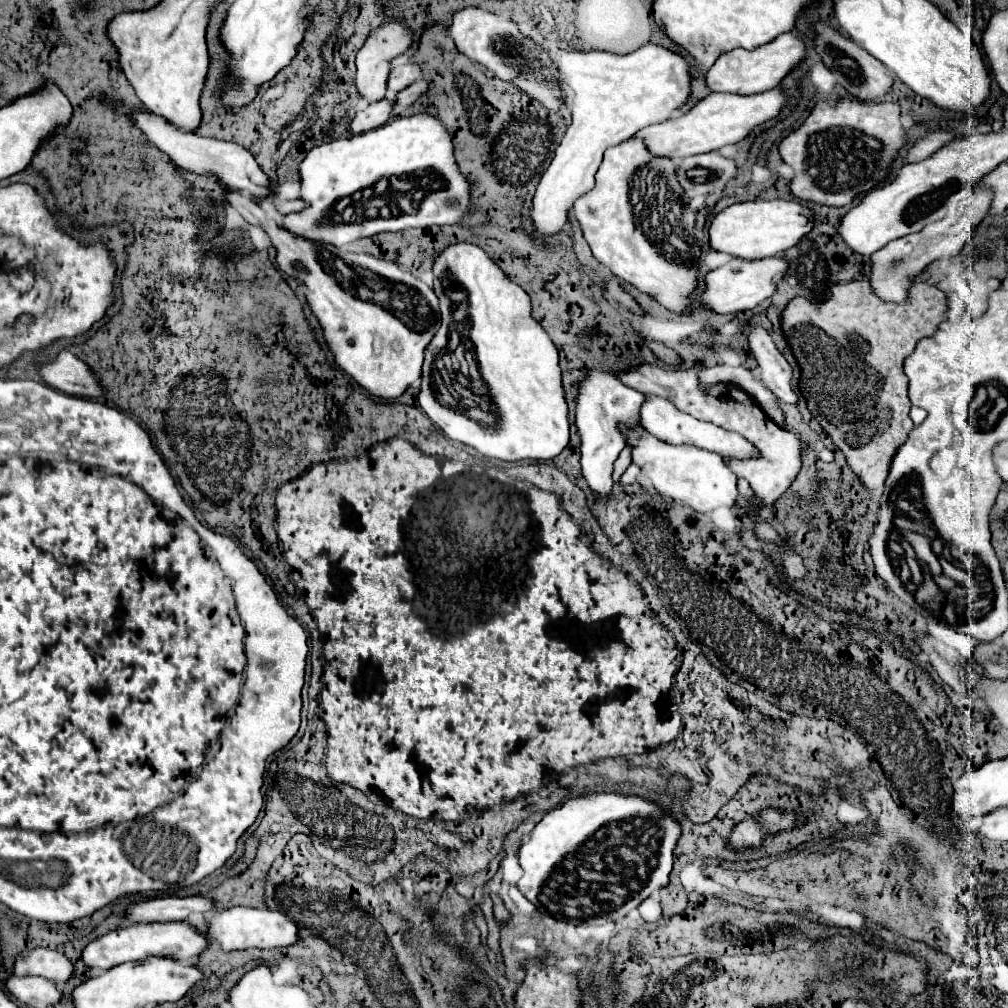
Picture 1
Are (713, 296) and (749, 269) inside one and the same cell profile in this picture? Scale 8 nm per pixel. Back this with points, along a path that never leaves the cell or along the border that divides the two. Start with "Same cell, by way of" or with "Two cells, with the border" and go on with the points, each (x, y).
Same cell, by way of (722, 296)

